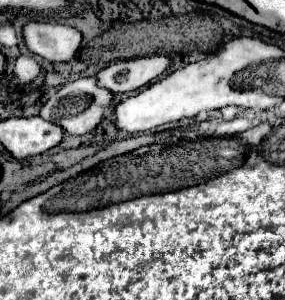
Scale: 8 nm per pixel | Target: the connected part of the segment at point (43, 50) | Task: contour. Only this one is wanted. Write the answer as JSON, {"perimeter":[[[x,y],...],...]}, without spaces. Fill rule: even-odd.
{"perimeter":[[[28,21],[22,27],[22,35],[30,53],[58,63],[68,63],[76,59],[82,43],[80,31],[50,21]]]}

